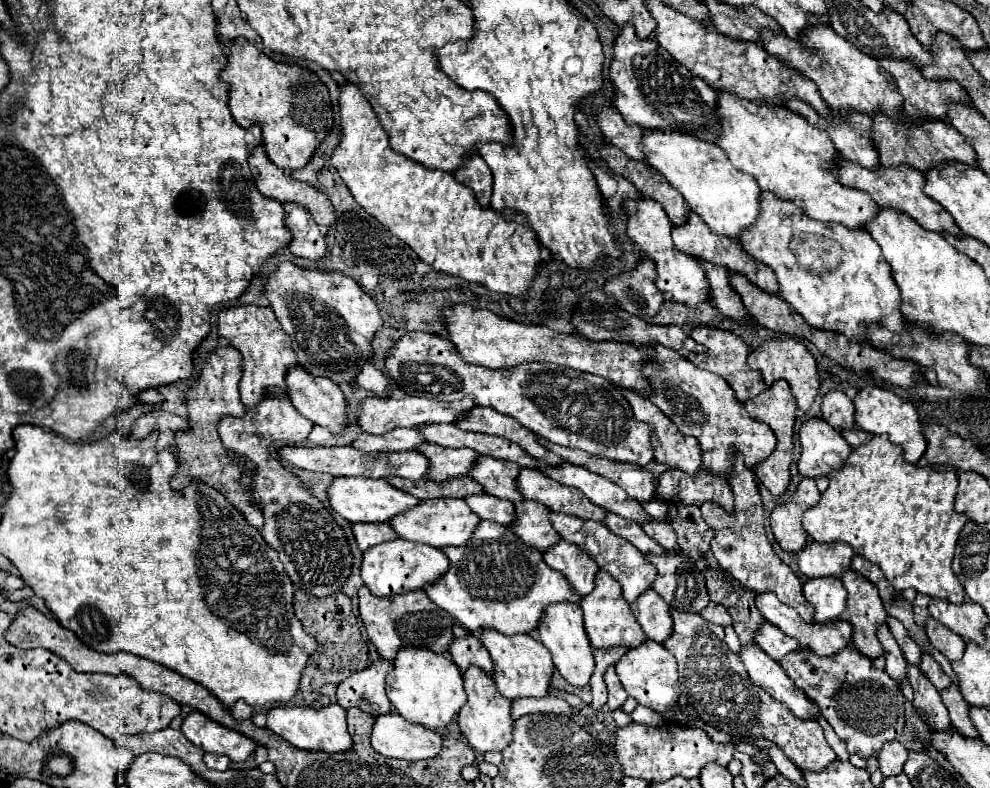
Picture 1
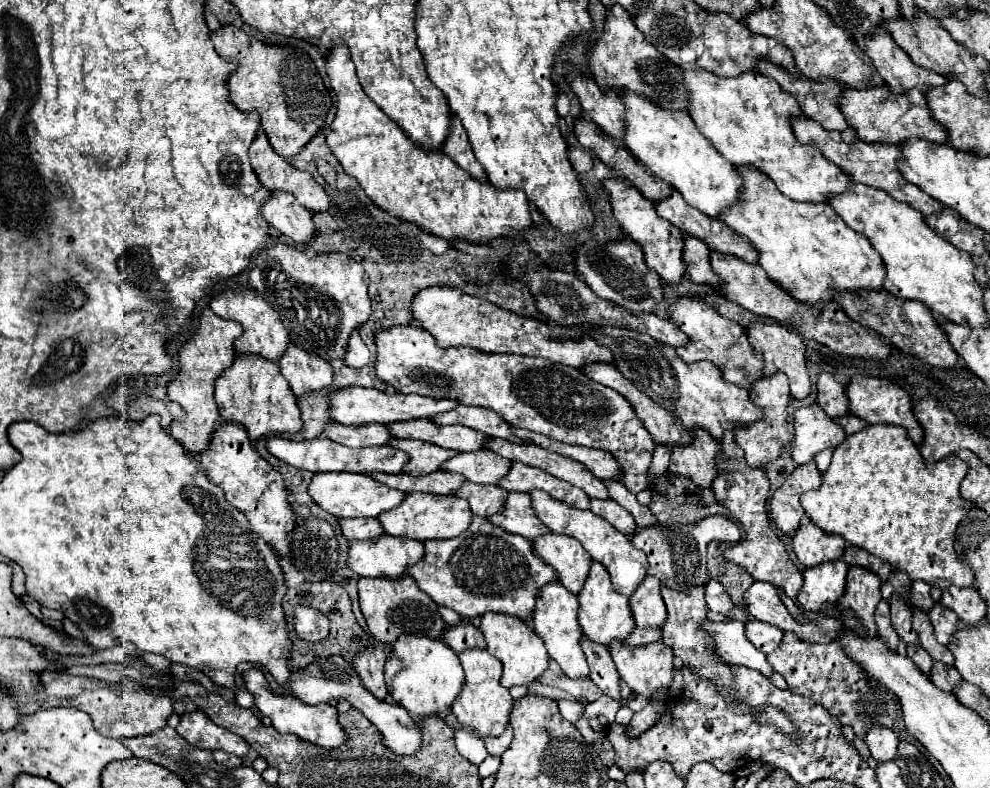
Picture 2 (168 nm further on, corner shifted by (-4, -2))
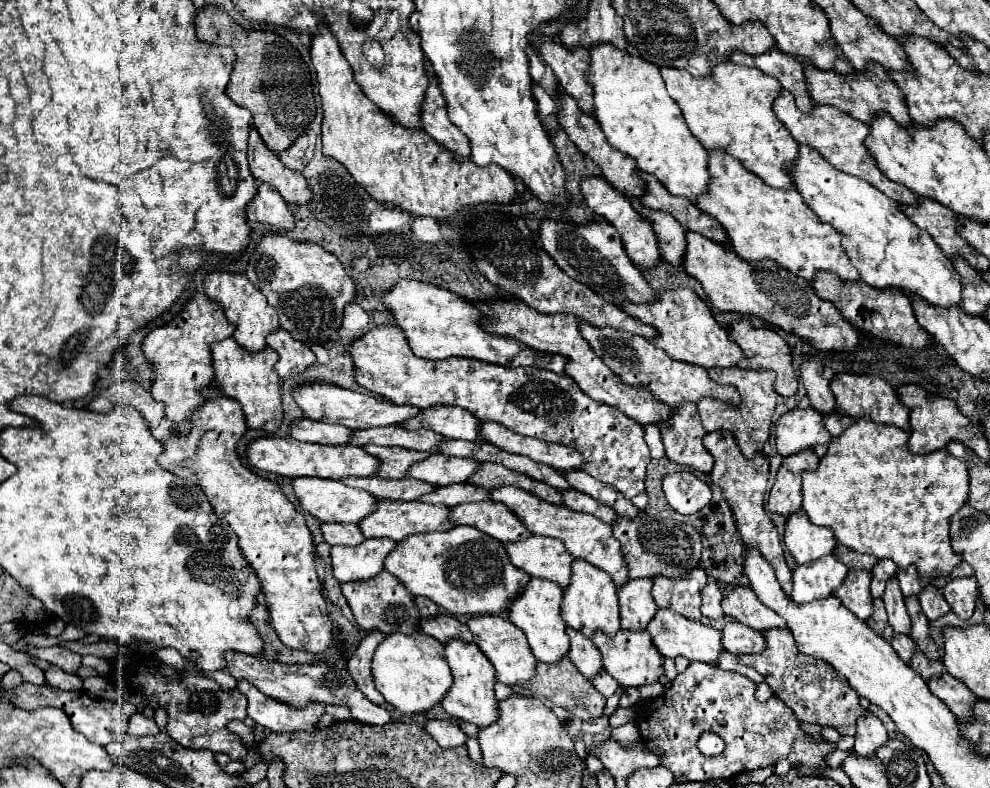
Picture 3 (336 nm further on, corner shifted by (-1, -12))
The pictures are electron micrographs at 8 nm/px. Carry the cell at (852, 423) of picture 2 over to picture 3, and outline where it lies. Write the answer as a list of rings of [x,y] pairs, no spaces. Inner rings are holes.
[[[833,411],[833,413],[829,413],[829,415],[823,415],[823,419],[825,419],[827,431],[829,431],[833,437],[841,435],[841,433],[855,421],[855,419],[847,417],[847,415],[841,415],[841,413],[837,413],[837,411]]]

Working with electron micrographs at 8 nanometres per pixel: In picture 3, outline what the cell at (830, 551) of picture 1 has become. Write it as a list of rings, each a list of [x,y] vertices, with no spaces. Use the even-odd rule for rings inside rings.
[[[803,509],[787,517],[783,543],[799,565],[815,561],[815,557],[831,555],[837,547],[833,531],[829,527],[813,525]]]

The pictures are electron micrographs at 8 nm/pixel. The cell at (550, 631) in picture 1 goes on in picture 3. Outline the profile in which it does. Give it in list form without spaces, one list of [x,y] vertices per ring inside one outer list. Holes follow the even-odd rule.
[[[533,577],[525,585],[525,589],[519,593],[519,597],[513,599],[513,603],[509,605],[509,613],[507,613],[509,621],[525,633],[533,655],[539,661],[545,661],[545,663],[559,661],[569,651],[569,637],[565,633],[567,625],[565,625],[565,621],[561,619],[561,613],[559,613],[561,595],[563,595],[563,589],[557,583]]]

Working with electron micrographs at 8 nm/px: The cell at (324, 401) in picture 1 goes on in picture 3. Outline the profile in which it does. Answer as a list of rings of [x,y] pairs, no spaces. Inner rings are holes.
[[[281,327],[273,333],[269,333],[267,343],[279,353],[279,361],[275,365],[279,377],[297,375],[315,363],[315,355],[311,353],[309,345],[293,339],[291,333]]]

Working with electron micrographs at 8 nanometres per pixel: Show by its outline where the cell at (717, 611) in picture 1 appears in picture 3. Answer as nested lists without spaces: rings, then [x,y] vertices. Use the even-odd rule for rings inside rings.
[[[709,579],[707,585],[701,589],[701,597],[703,597],[703,605],[701,605],[701,613],[709,619],[719,619],[723,617],[723,609],[721,609],[721,597],[723,591],[719,589],[717,581]]]

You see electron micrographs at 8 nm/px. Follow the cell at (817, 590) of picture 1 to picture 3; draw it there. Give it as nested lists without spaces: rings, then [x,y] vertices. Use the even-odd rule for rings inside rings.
[[[833,555],[819,557],[811,563],[799,565],[793,571],[793,591],[791,597],[795,603],[809,603],[815,599],[829,597],[837,585],[845,579],[849,569],[835,559]]]

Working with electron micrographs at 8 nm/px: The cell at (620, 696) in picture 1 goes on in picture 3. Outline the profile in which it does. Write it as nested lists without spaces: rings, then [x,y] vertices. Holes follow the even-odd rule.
[[[571,627],[567,629],[567,635],[569,635],[569,641],[571,641],[571,647],[569,647],[569,653],[567,653],[569,659],[587,679],[591,679],[595,673],[599,673],[603,669],[601,657],[597,653],[593,641],[587,639],[585,635],[577,633]]]

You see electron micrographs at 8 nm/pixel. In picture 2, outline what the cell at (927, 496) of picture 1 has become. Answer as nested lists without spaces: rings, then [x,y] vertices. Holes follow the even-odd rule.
[[[868,425],[868,427],[862,429],[860,433],[846,437],[846,441],[842,443],[842,447],[834,449],[832,465],[830,465],[830,469],[826,471],[826,475],[822,477],[820,489],[816,489],[816,491],[806,491],[804,495],[800,495],[800,503],[802,503],[802,507],[804,507],[806,515],[808,515],[808,519],[810,519],[812,523],[816,523],[824,533],[828,533],[828,535],[840,535],[840,537],[844,537],[850,545],[862,547],[862,549],[866,549],[868,553],[872,553],[872,555],[876,555],[876,557],[888,561],[894,569],[906,571],[908,577],[910,577],[910,581],[926,581],[928,585],[940,587],[940,589],[944,589],[944,587],[948,587],[948,585],[970,587],[970,585],[974,583],[974,579],[972,579],[972,569],[970,569],[970,567],[964,567],[964,563],[958,561],[958,555],[956,555],[956,551],[954,551],[954,533],[956,533],[956,527],[960,525],[962,517],[972,509],[972,503],[964,501],[964,499],[960,497],[960,491],[958,491],[958,487],[960,487],[962,479],[966,477],[966,473],[968,473],[968,465],[966,465],[960,457],[956,457],[956,455],[950,455],[948,459],[942,459],[942,461],[936,461],[936,463],[930,463],[930,465],[924,463],[924,459],[922,459],[918,447],[916,447],[912,441],[906,439],[906,431],[904,431],[902,427],[898,427],[898,425]]]

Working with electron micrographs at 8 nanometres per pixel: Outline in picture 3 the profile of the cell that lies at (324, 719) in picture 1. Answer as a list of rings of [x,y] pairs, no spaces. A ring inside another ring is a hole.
[[[241,679],[237,689],[249,699],[249,717],[275,733],[291,733],[291,731],[315,731],[317,719],[323,715],[325,705],[307,703],[305,707],[293,707],[283,701],[265,697],[255,685]]]

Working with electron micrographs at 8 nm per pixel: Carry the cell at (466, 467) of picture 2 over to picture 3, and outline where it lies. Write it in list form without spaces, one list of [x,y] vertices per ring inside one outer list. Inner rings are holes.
[[[435,453],[407,469],[407,477],[443,487],[451,483],[465,483],[471,477],[471,473],[477,471],[477,467],[479,467],[477,461],[469,461],[465,457],[449,457]]]

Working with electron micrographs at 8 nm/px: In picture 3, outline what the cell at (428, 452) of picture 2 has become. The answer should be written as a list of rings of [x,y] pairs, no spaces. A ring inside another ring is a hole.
[[[365,445],[363,447],[367,453],[379,459],[379,469],[375,475],[383,479],[401,479],[405,477],[407,469],[425,459],[427,453],[413,451],[413,449],[401,449],[401,447],[381,447],[381,445]]]

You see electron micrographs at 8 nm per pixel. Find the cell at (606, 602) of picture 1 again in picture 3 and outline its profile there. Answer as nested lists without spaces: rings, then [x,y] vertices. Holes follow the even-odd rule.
[[[575,559],[571,565],[571,583],[563,591],[563,603],[561,603],[561,617],[565,623],[577,631],[581,631],[585,637],[591,637],[593,631],[601,629],[607,635],[615,635],[619,627],[619,601],[617,601],[617,589],[609,575],[605,575],[595,565],[589,565],[587,561]]]

